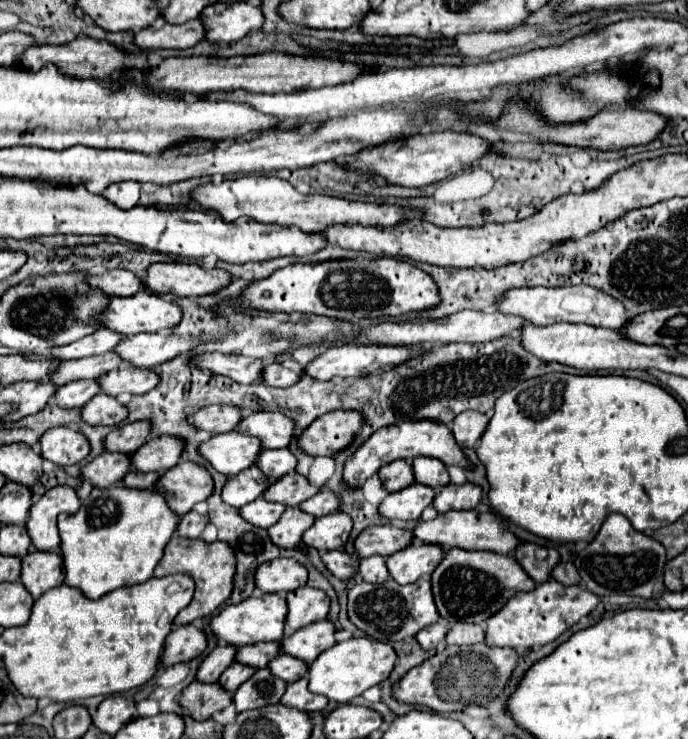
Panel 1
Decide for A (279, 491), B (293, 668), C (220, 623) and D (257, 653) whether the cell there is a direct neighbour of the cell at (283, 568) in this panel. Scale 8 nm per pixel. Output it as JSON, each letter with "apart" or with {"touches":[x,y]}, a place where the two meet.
{"A":"apart","B":"apart","C":{"touches":[271,592]},"D":"apart"}

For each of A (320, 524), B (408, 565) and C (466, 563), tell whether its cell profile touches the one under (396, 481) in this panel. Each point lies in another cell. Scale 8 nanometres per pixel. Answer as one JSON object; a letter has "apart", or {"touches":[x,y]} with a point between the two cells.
{"A":"apart","B":"apart","C":"apart"}

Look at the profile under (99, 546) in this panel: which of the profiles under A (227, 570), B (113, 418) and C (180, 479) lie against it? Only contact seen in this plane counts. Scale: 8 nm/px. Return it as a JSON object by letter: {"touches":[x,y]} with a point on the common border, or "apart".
{"A":{"touches":[163,554]},"B":"apart","C":{"touches":[167,501]}}

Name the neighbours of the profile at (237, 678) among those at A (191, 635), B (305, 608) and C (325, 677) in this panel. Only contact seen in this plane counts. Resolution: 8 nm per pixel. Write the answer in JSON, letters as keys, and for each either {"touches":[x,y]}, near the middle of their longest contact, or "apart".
{"A":"apart","B":"apart","C":"apart"}

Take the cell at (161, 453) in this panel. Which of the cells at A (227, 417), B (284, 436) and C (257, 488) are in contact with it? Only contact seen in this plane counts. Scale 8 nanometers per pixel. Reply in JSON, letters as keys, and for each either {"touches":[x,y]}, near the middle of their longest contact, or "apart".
{"A":"apart","B":"apart","C":"apart"}

